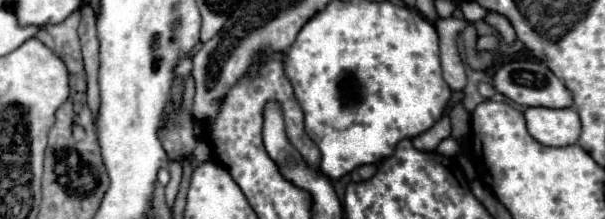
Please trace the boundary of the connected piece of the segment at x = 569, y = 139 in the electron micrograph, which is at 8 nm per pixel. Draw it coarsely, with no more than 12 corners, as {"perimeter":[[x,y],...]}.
{"perimeter":[[527,108],[529,134],[569,146],[581,134],[573,108]]}

